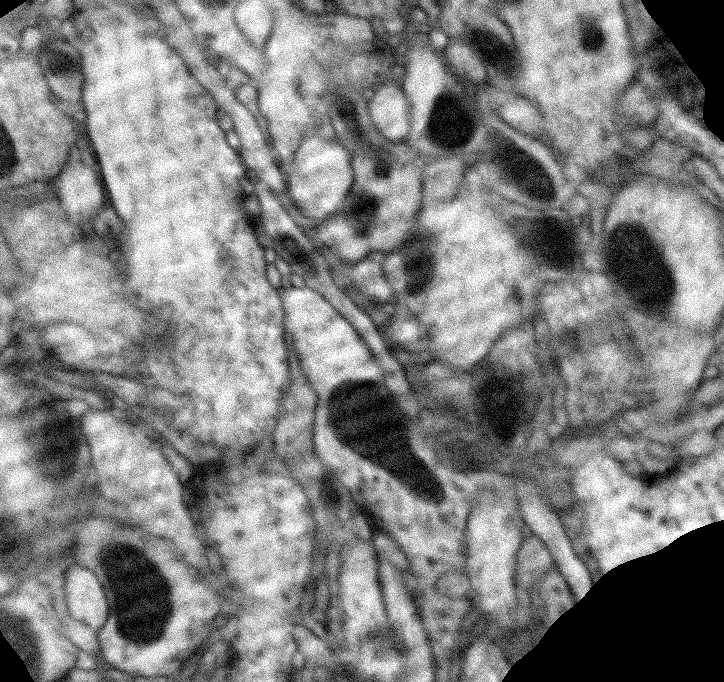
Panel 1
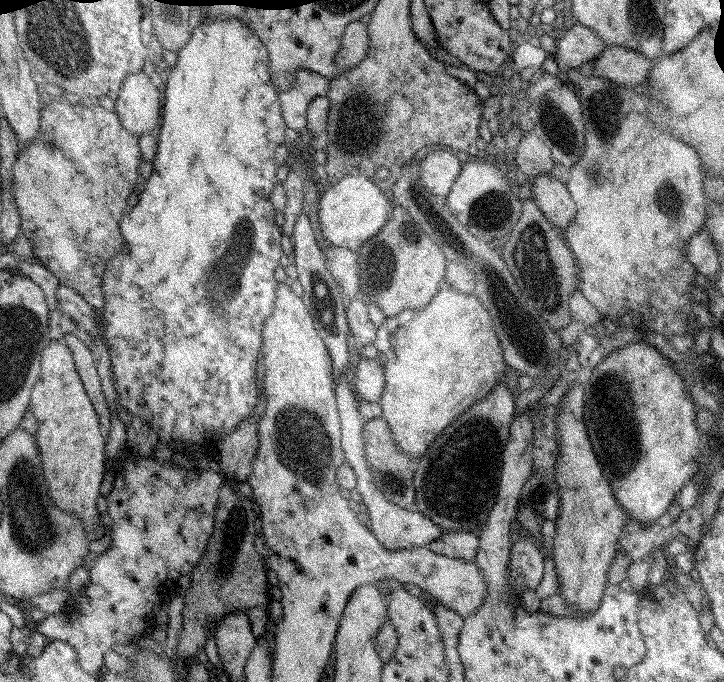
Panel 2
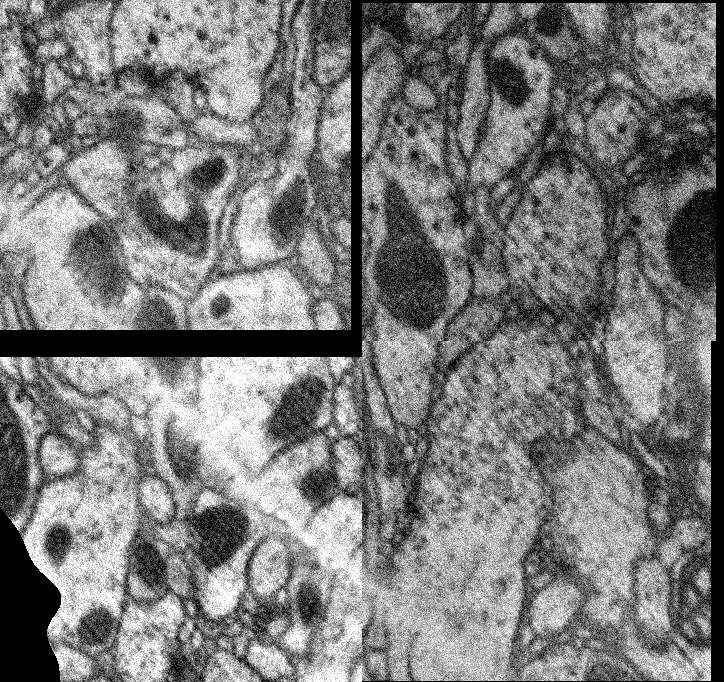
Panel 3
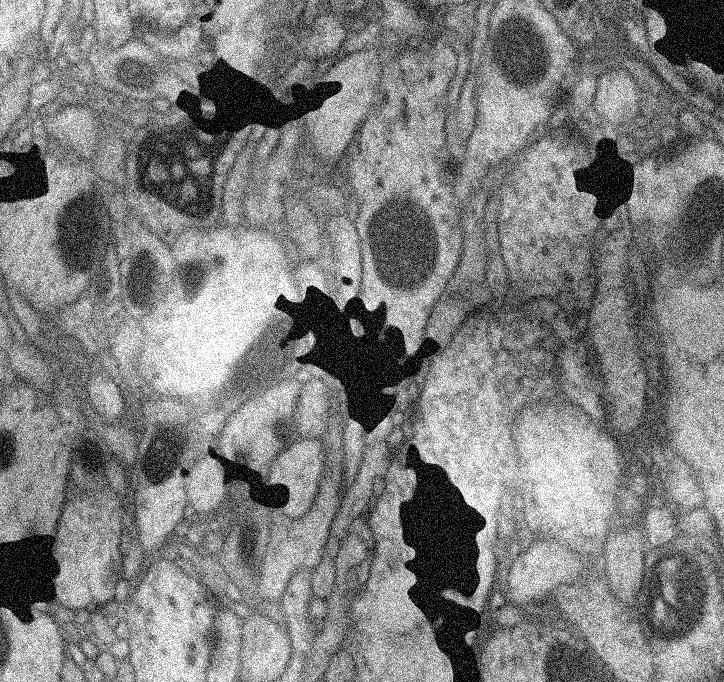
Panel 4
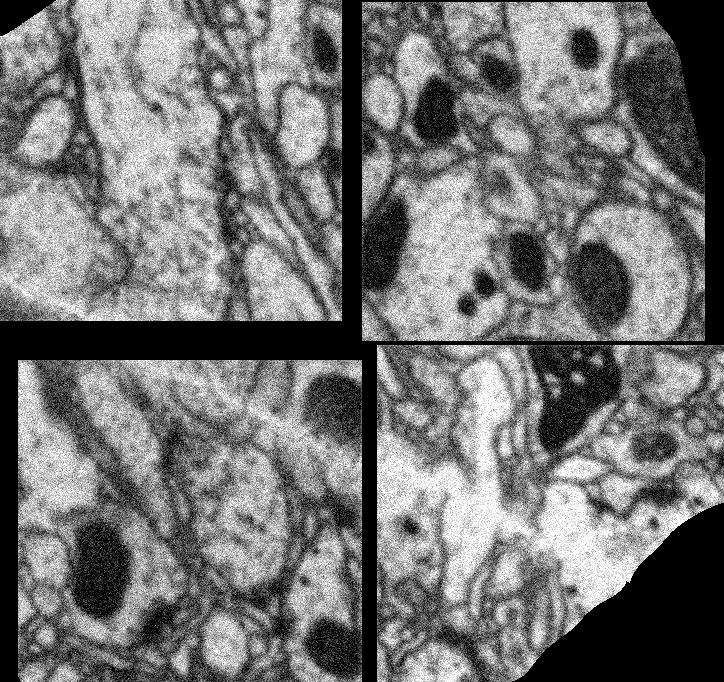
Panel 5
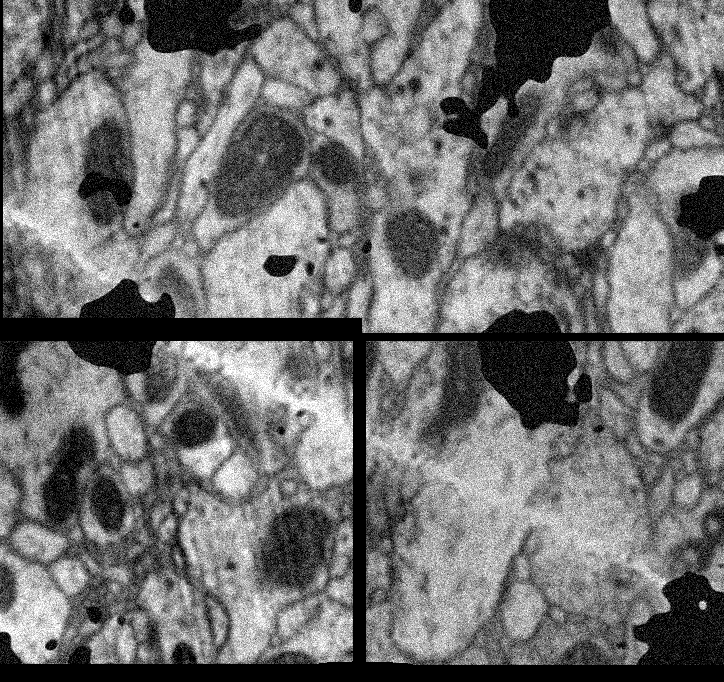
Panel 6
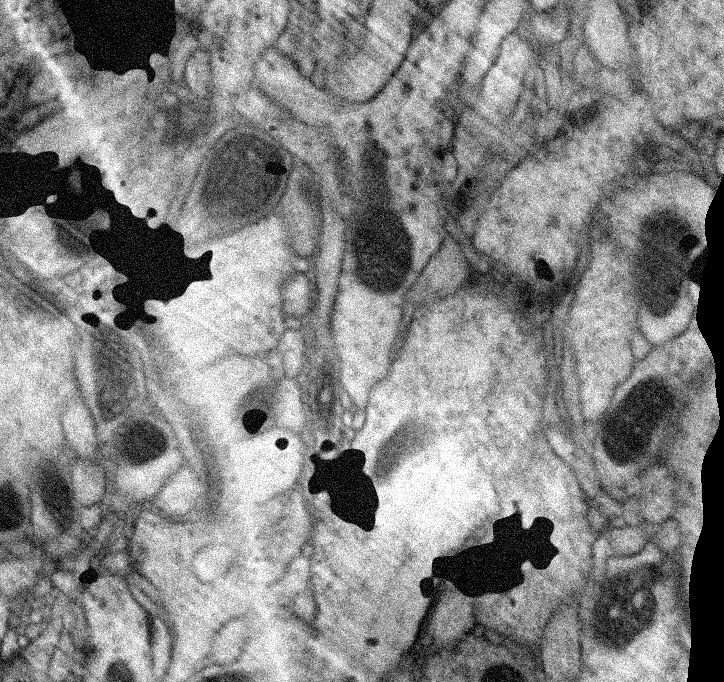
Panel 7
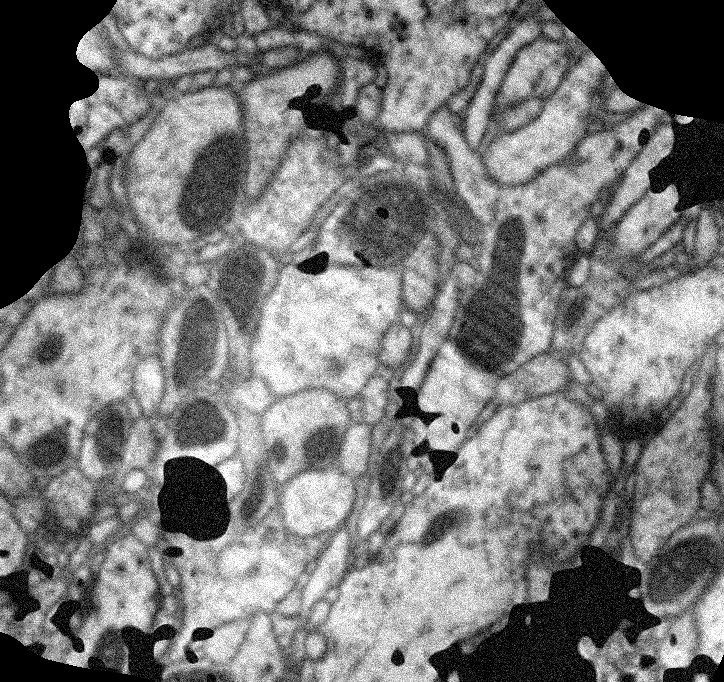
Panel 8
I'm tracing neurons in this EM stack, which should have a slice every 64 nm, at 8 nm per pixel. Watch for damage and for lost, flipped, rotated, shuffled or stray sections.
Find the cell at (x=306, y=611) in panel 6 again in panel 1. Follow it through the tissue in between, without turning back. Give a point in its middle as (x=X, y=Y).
(x=253, y=16)

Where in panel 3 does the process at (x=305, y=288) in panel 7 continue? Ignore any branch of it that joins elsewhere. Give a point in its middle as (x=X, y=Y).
(x=329, y=321)

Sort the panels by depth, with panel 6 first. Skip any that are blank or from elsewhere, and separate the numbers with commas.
6, 2, 7, 8, 1, 3, 5, 4

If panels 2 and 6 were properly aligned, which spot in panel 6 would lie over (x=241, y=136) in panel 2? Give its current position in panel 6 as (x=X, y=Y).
(x=430, y=551)

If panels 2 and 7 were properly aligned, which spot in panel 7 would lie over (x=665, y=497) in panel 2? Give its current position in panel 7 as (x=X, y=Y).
(x=60, y=117)

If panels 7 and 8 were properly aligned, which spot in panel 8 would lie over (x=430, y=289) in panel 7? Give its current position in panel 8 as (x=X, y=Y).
(x=527, y=382)

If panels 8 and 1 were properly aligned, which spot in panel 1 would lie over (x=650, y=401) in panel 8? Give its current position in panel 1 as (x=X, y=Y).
(x=212, y=512)

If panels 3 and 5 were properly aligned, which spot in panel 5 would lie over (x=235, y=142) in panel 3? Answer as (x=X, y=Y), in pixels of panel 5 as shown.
(x=543, y=463)

